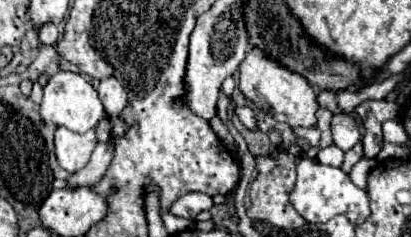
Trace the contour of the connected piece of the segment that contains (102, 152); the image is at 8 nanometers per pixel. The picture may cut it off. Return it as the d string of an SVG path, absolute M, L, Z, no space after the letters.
M99 143L89 159L89 163L79 169L79 173L73 173L67 177L67 187L77 189L77 187L93 187L107 171L109 163L113 159L113 143Z

